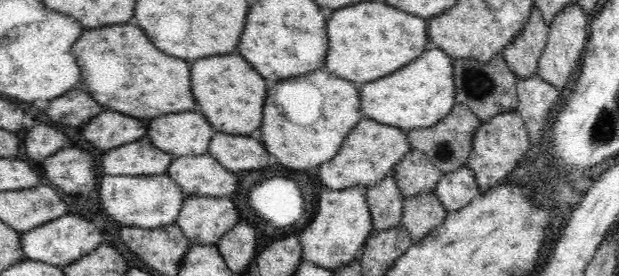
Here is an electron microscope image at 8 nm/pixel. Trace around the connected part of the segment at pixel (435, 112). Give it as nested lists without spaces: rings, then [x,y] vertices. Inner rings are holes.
[[[428,47],[420,57],[380,80],[359,85],[364,116],[384,125],[410,129],[432,127],[444,119],[456,101],[456,82],[452,58],[438,47]]]

